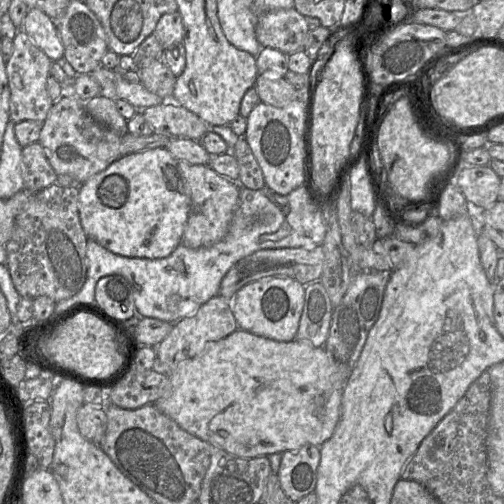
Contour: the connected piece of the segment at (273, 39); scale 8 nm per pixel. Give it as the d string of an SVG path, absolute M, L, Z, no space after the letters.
M295 8L264 13L259 18L256 26L257 40L263 47L277 49L286 55L304 51L309 32L306 17L300 14Z

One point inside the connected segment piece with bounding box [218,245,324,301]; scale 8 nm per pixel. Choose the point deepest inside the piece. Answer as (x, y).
(304, 265)

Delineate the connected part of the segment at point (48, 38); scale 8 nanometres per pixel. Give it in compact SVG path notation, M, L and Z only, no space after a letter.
M30 8L25 16L21 30L54 62L64 59L64 46L58 30L45 12L38 8Z

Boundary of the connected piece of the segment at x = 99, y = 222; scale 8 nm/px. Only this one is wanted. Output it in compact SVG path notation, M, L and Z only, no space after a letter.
M167 148L131 153L81 184L79 215L88 239L125 257L168 257L182 243L191 209L178 162Z

